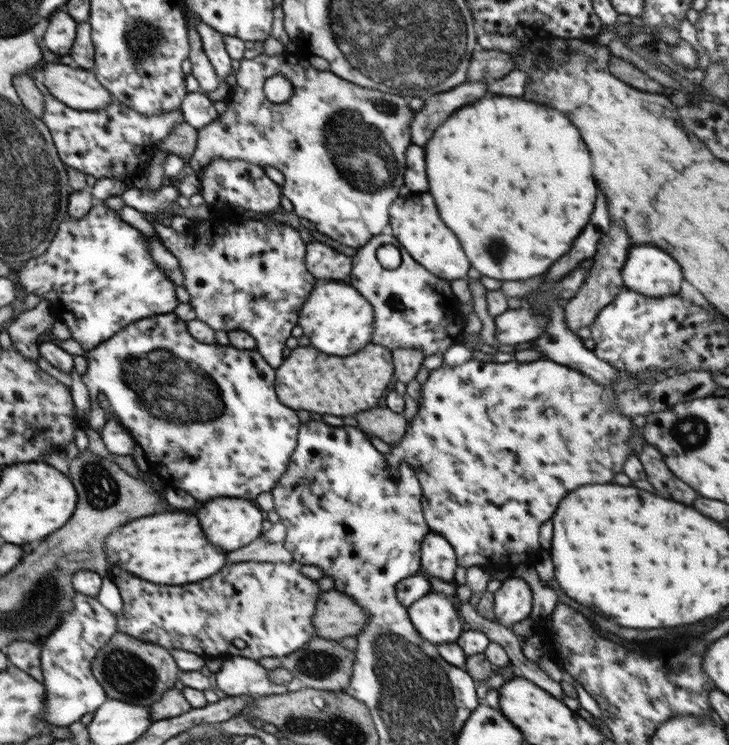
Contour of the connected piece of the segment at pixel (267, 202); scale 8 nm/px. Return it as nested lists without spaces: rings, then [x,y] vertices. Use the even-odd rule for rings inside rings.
[[[212,160],[208,166],[199,171],[201,191],[204,200],[208,196],[236,204],[251,213],[250,217],[270,218],[280,204],[280,186],[266,175],[264,168],[258,164],[250,164],[246,160]]]

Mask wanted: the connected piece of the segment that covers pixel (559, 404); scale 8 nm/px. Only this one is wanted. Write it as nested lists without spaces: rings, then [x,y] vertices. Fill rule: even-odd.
[[[540,358],[535,361],[520,363],[519,361],[509,361],[506,363],[486,363],[471,359],[462,365],[452,366],[442,365],[429,372],[428,379],[422,384],[420,389],[420,401],[418,410],[412,417],[412,421],[406,429],[406,434],[395,444],[390,445],[390,453],[383,455],[389,471],[394,478],[398,478],[398,468],[402,462],[410,464],[410,467],[417,473],[418,481],[422,488],[422,511],[430,531],[442,535],[454,548],[457,564],[468,568],[470,566],[484,566],[484,564],[500,564],[500,562],[510,562],[510,564],[535,564],[542,556],[542,548],[538,540],[540,526],[552,519],[554,512],[558,509],[559,502],[574,488],[582,484],[604,484],[614,478],[614,474],[623,472],[623,465],[628,455],[636,455],[629,445],[631,436],[637,436],[644,440],[642,427],[633,425],[632,418],[622,416],[618,408],[612,408],[616,395],[638,387],[642,383],[652,383],[678,375],[678,370],[664,370],[656,372],[650,368],[646,374],[636,376],[632,372],[622,372],[618,382],[613,386],[600,386],[598,382],[590,380],[588,376],[563,364],[558,364],[548,358]]]

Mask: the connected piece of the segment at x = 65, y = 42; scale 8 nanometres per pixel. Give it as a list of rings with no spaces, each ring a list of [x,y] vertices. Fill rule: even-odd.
[[[54,12],[53,19],[44,34],[46,48],[59,56],[70,54],[77,40],[77,21],[66,12]]]

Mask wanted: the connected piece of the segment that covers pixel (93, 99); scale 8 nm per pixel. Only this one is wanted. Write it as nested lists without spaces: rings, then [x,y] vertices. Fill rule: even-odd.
[[[61,62],[44,64],[44,84],[62,104],[78,111],[99,112],[116,102],[113,93],[102,86],[96,74]]]

